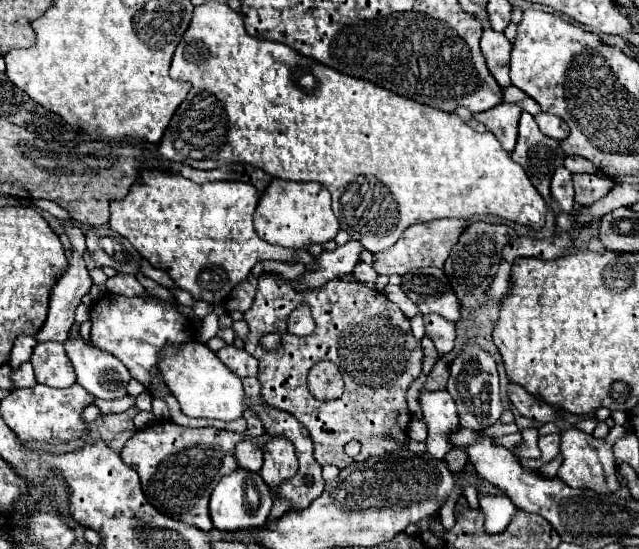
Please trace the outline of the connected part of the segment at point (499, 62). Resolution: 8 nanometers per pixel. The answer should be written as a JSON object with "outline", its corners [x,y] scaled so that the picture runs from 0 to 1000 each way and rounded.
{"outline":[[[759,55],[753,69],[753,91],[762,109],[762,120],[778,146],[781,157],[793,160],[800,153],[797,146],[797,98],[800,98],[800,77],[790,62],[781,62],[775,55]]]}

